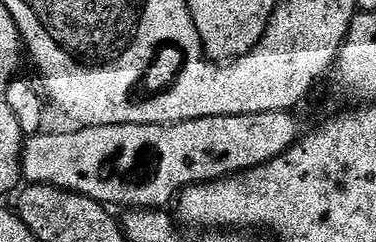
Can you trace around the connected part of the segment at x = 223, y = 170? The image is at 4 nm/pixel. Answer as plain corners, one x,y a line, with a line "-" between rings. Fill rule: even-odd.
288,110
259,112
243,116
203,116
170,126
159,124
111,124
110,126
82,126
70,134
42,132
24,139
21,148
21,176
34,186
54,186
87,196
106,207
125,206
139,210
165,208
182,190
203,182
218,182
231,174
265,166
283,156
287,148
296,144
303,127

